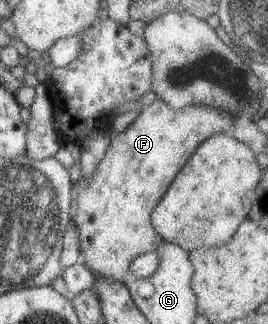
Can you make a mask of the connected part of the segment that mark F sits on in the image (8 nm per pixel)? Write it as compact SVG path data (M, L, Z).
M155 99L145 106L135 121L125 131L112 134L95 173L88 178L80 178L71 185L71 196L74 215L69 218L76 225L80 250L84 257L84 265L98 278L111 278L113 281L127 283L129 279L129 262L143 252L157 250L163 243L162 237L153 229L150 222L150 211L165 193L167 185L173 181L175 173L185 165L187 157L210 135L218 134L237 121L221 108L205 104L189 104L174 110L163 100Z

